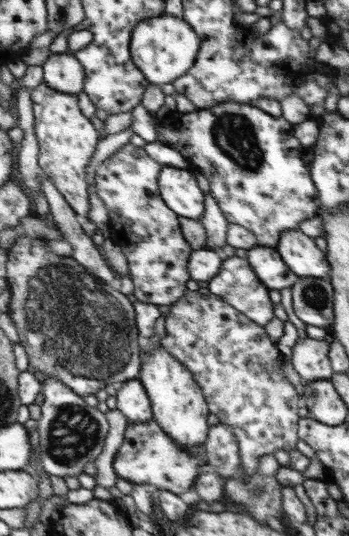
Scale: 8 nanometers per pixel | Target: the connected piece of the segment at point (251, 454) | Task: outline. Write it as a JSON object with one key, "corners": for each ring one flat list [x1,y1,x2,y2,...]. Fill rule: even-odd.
{"corners":[[187,291,184,298,170,306,165,316,165,334,160,340,161,347,168,349,189,368,201,384,208,406,213,414,224,424,229,424,237,434,240,443,244,475,249,479,260,466,261,458,275,453,277,449,290,452,297,447,297,430,299,429,299,397,293,383,289,383,281,371,281,351,265,333,265,326,257,323,244,312,221,297,209,293,200,295,197,291]]}

